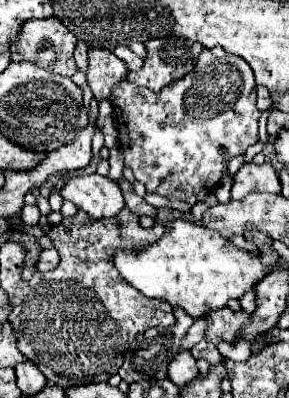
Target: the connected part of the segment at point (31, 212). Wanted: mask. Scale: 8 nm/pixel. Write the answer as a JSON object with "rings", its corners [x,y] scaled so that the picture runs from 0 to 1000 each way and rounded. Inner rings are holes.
{"rings":[[[93,513],[93,518],[73,528],[73,543],[80,543],[80,558],[87,558],[87,563],[135,563],[135,553],[142,553],[135,523],[128,523],[128,518],[107,518],[107,513]]]}

